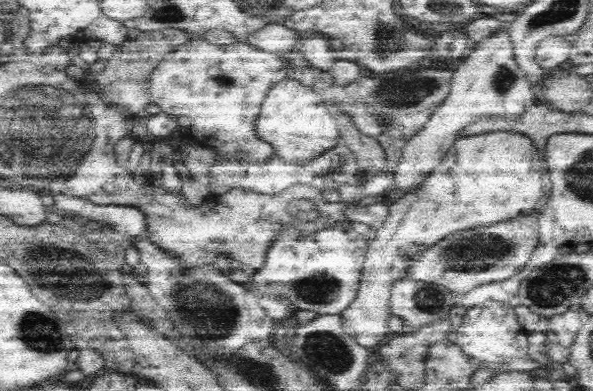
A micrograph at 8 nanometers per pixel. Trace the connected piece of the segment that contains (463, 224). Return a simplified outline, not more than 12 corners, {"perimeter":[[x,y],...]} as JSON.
{"perimeter":[[520,132],[457,139],[368,242],[353,342],[390,337],[393,284],[448,235],[529,215],[541,161]]}

